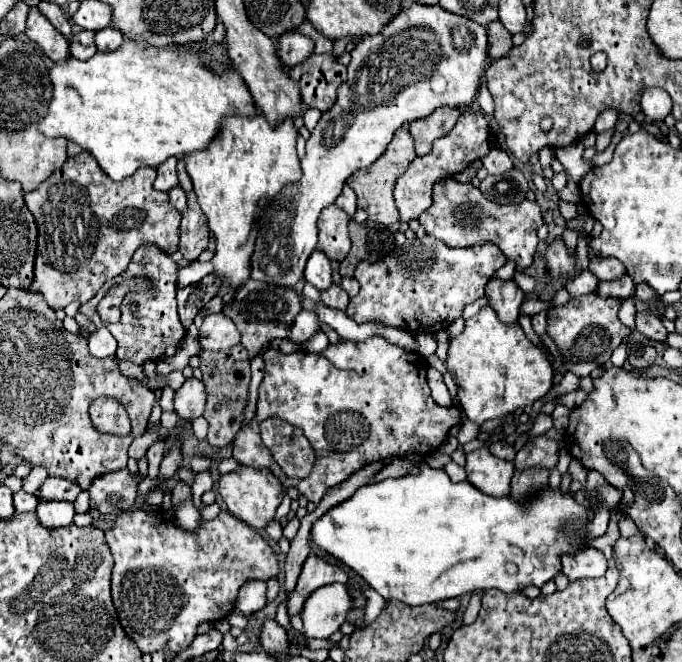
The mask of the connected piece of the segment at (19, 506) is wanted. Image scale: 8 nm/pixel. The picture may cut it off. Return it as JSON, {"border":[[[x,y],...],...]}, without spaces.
{"border":[[[17,491],[13,495],[13,505],[15,505],[15,513],[27,513],[27,511],[35,511],[39,505],[39,499],[31,493],[25,491]]]}

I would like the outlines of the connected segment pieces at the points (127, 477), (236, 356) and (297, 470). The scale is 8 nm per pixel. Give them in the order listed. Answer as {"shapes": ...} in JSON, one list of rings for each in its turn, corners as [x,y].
{"shapes":[[[[127,469],[105,473],[93,479],[87,493],[93,511],[103,509],[103,515],[119,515],[133,507],[137,499],[137,479]]],[[[235,345],[233,349],[227,351],[203,351],[199,359],[201,359],[199,369],[203,375],[203,383],[207,387],[207,405],[203,413],[203,417],[209,421],[207,439],[213,447],[225,447],[235,439],[245,419],[243,413],[247,409],[247,397],[249,397],[251,357],[243,345]]],[[[269,417],[261,423],[261,439],[289,477],[309,477],[315,451],[303,431],[279,417]]]]}

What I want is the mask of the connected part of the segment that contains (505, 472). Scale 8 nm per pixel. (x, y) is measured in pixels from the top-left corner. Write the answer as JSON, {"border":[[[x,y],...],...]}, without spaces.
{"border":[[[481,447],[467,455],[467,481],[479,487],[487,495],[509,497],[511,493],[511,477],[515,467],[511,461],[499,459],[489,453],[487,447]]]}

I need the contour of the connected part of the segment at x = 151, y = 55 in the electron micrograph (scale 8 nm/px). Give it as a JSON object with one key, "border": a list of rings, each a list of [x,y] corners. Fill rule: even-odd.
{"border":[[[123,41],[117,51],[95,53],[87,61],[69,59],[69,63],[55,63],[49,71],[53,83],[53,97],[47,117],[39,131],[47,137],[67,137],[79,143],[85,151],[95,155],[101,169],[113,181],[133,175],[139,167],[159,167],[171,155],[207,149],[223,125],[223,117],[241,115],[255,117],[257,107],[243,81],[243,77],[229,67],[227,73],[217,75],[201,57],[187,45],[173,47],[141,47],[133,41]]]}

